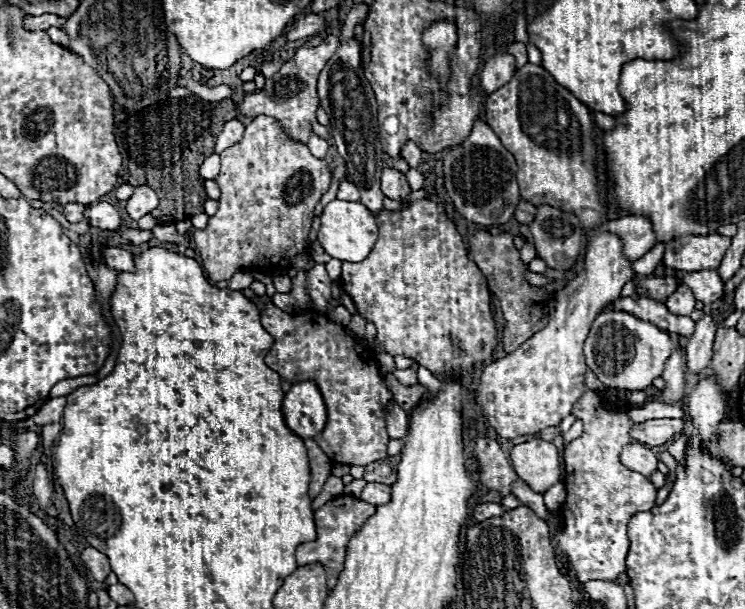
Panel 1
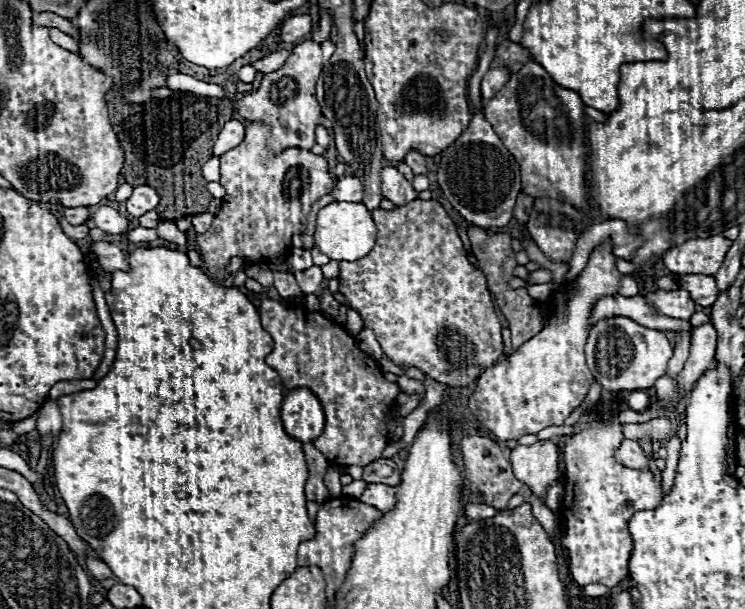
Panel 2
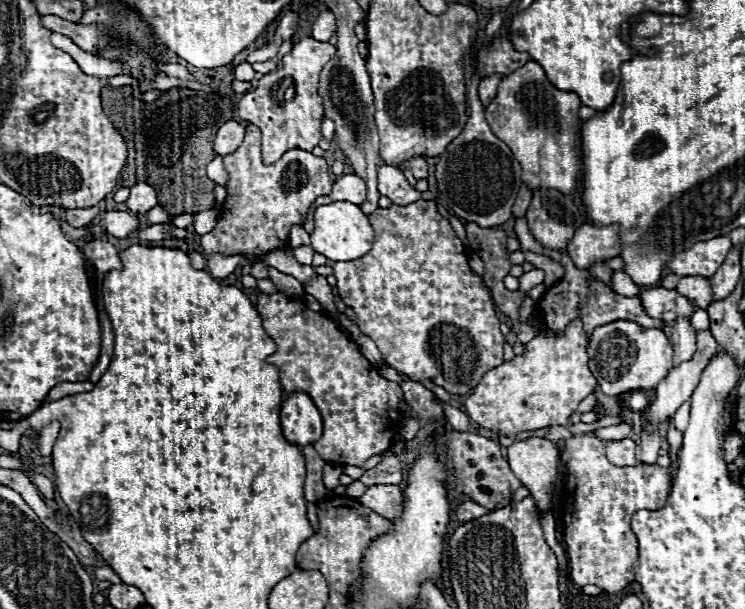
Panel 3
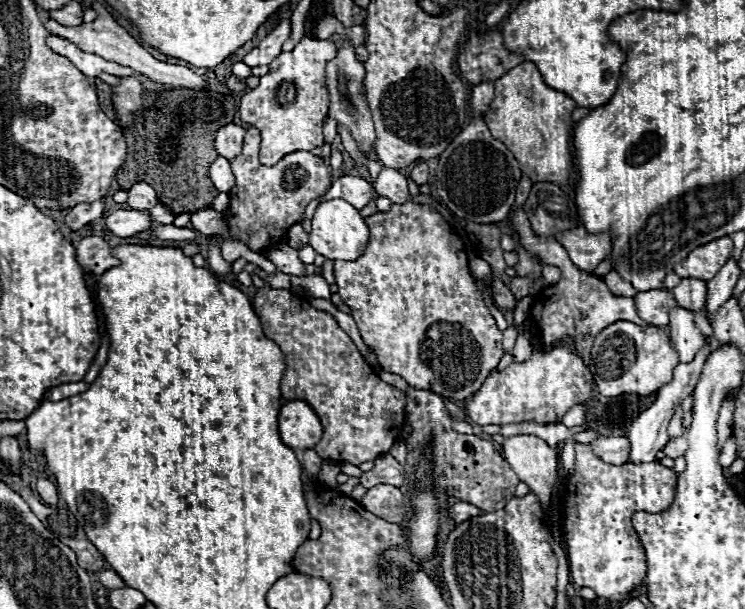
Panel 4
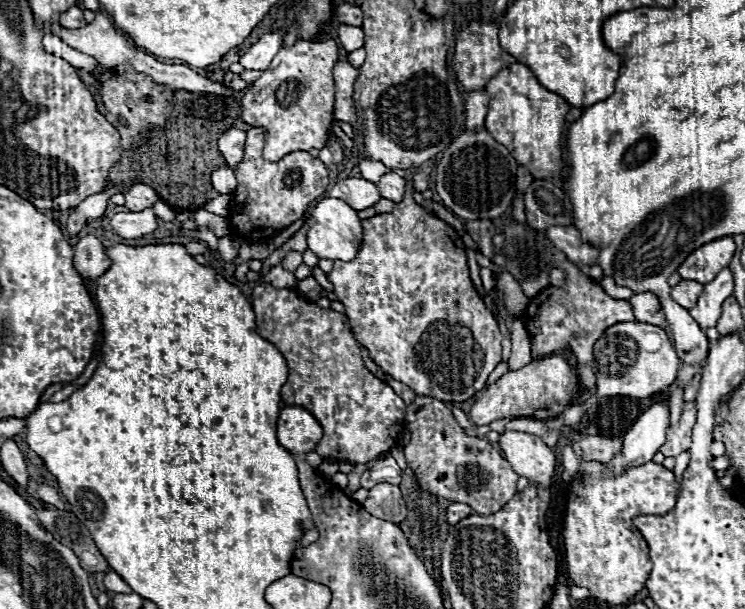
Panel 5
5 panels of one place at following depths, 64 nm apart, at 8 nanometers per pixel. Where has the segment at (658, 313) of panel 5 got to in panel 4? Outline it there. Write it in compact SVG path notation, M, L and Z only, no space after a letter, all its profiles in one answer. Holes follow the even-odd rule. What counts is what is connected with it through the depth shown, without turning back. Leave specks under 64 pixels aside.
M646 290L634 296L638 314L654 326L666 326L670 320L670 310L678 308L674 294L670 290Z

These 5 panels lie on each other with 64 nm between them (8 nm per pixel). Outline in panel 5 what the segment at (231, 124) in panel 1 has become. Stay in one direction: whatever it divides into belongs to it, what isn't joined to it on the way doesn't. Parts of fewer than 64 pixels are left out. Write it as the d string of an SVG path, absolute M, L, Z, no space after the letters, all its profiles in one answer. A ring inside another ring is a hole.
M230 128L230 130L220 134L218 150L226 158L230 168L236 168L236 164L242 160L244 140L246 140L246 134L242 130L238 130L238 128Z

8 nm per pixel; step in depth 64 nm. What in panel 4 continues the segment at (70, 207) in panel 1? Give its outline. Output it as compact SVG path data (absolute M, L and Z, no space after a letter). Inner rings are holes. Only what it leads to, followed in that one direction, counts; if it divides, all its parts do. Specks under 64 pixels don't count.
M96 200L96 202L92 202L92 204L78 204L78 206L74 206L70 212L68 212L68 216L66 216L66 226L68 228L72 228L72 230L80 230L82 226L86 226L86 224L90 224L92 220L96 220L96 218L100 218L102 214L104 214L104 202L102 200Z

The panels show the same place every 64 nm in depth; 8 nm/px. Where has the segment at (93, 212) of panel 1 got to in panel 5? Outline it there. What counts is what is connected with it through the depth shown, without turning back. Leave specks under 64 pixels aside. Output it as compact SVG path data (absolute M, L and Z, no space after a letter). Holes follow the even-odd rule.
M146 208L142 212L118 212L110 218L112 230L122 238L140 238L152 232L156 224L158 218L154 216L152 208Z

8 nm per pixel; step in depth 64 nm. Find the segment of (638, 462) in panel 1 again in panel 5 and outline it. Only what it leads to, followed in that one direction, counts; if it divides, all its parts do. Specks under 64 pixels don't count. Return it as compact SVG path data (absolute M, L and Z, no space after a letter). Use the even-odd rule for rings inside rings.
M574 434L570 440L572 440L576 456L582 456L586 460L598 460L602 464L610 462L610 458L614 458L618 454L618 450L622 450L622 440L614 438L614 436L582 438L580 434Z

